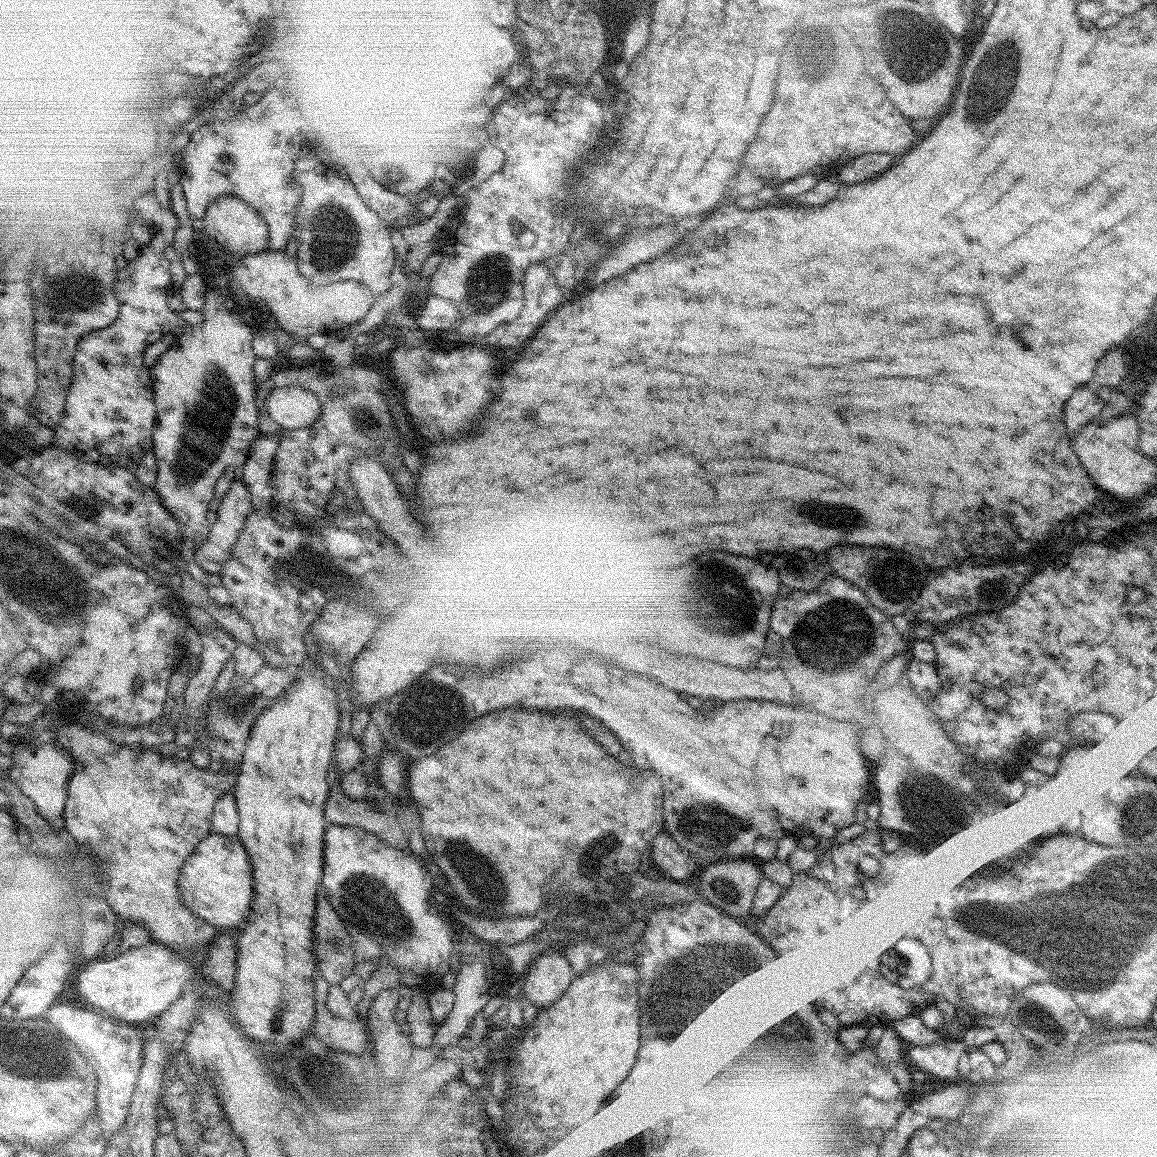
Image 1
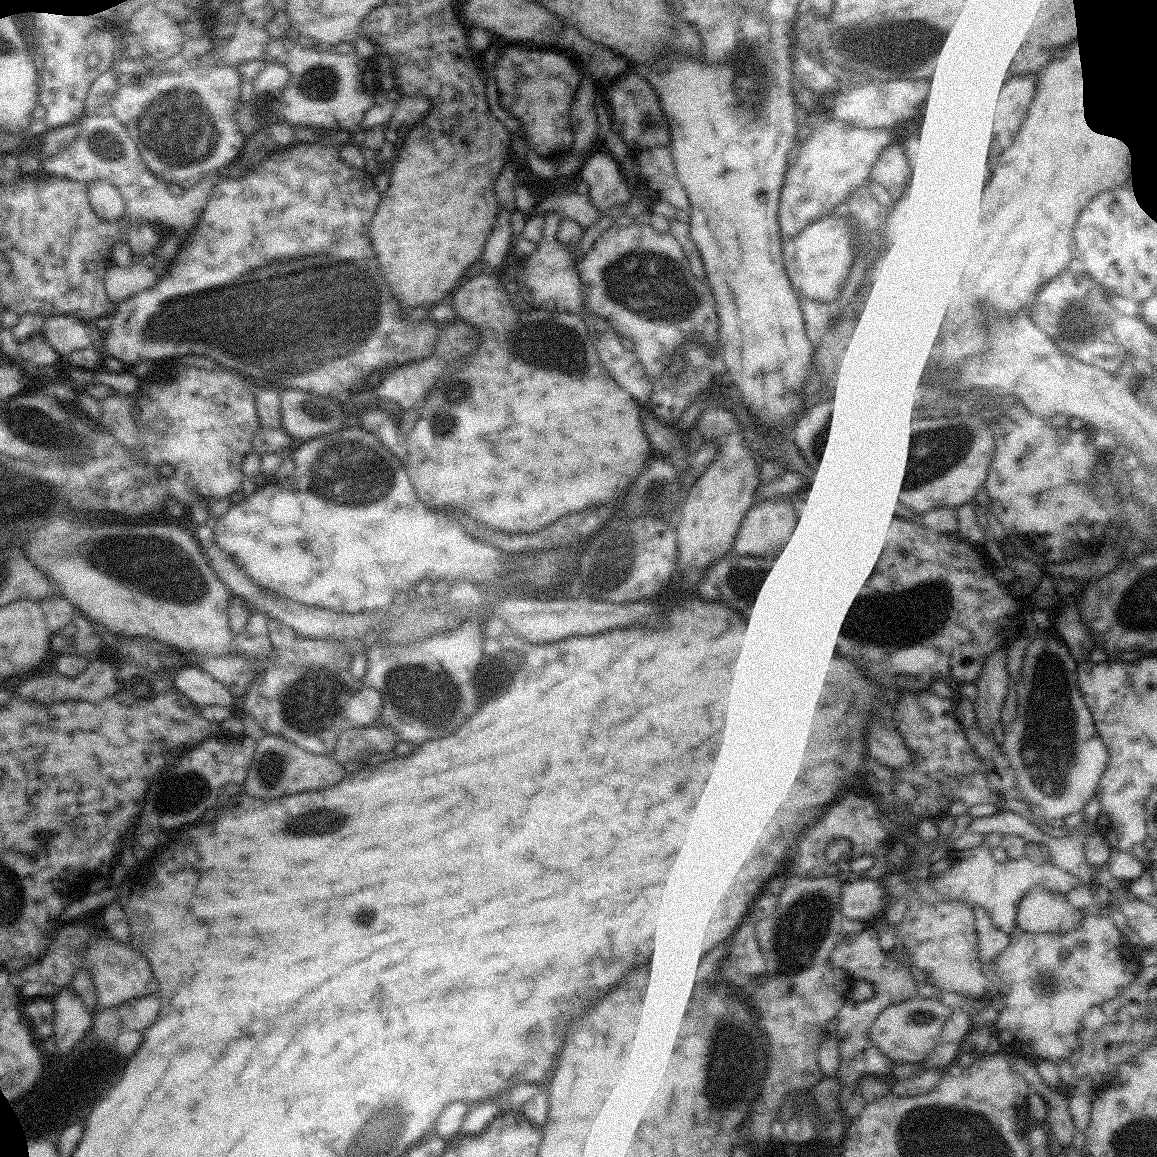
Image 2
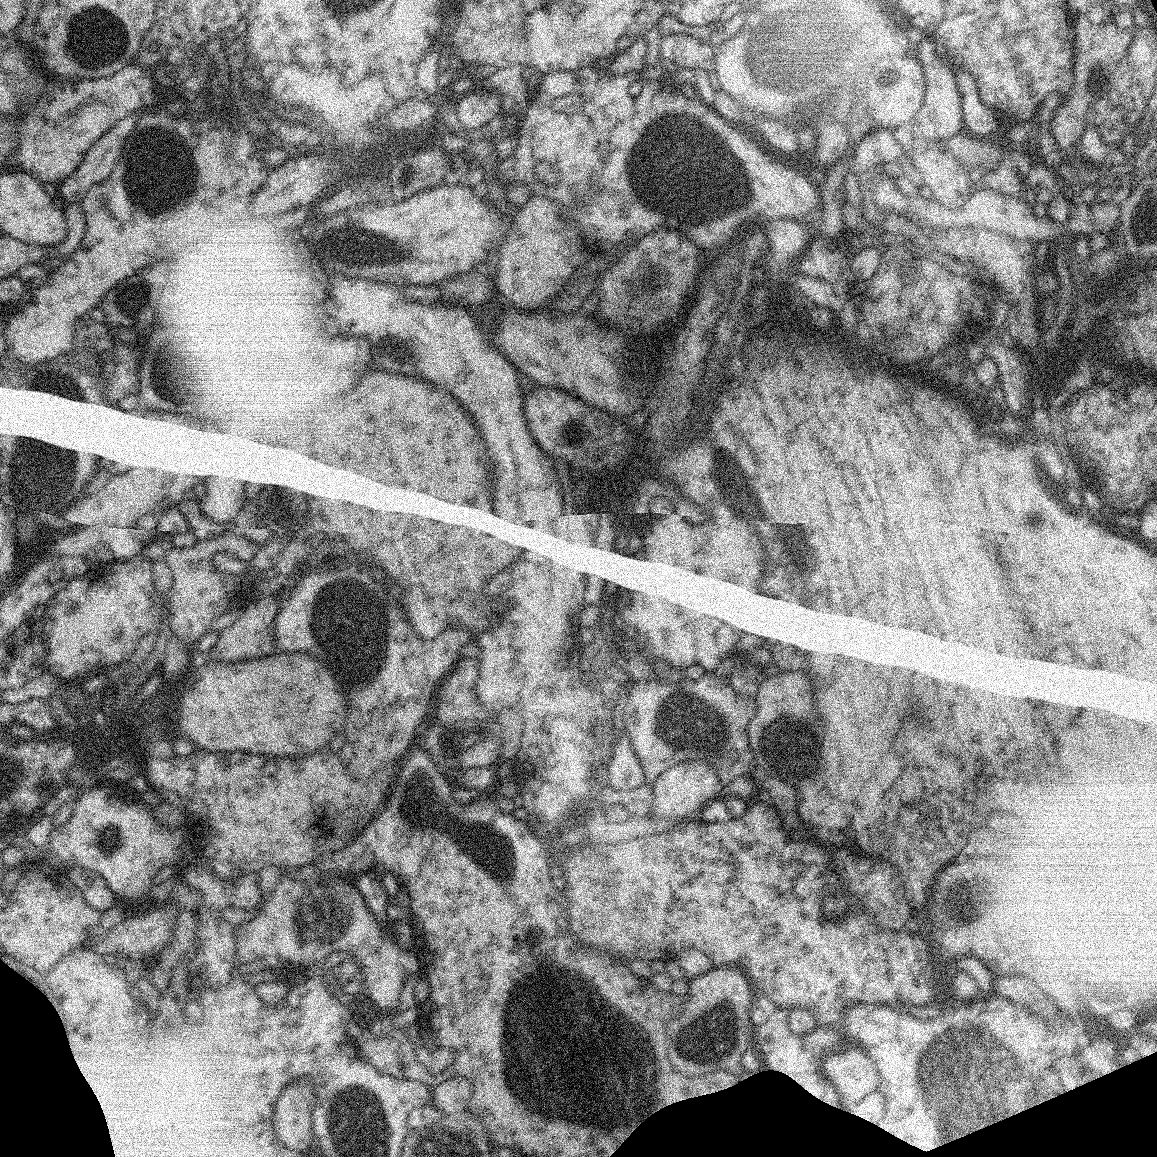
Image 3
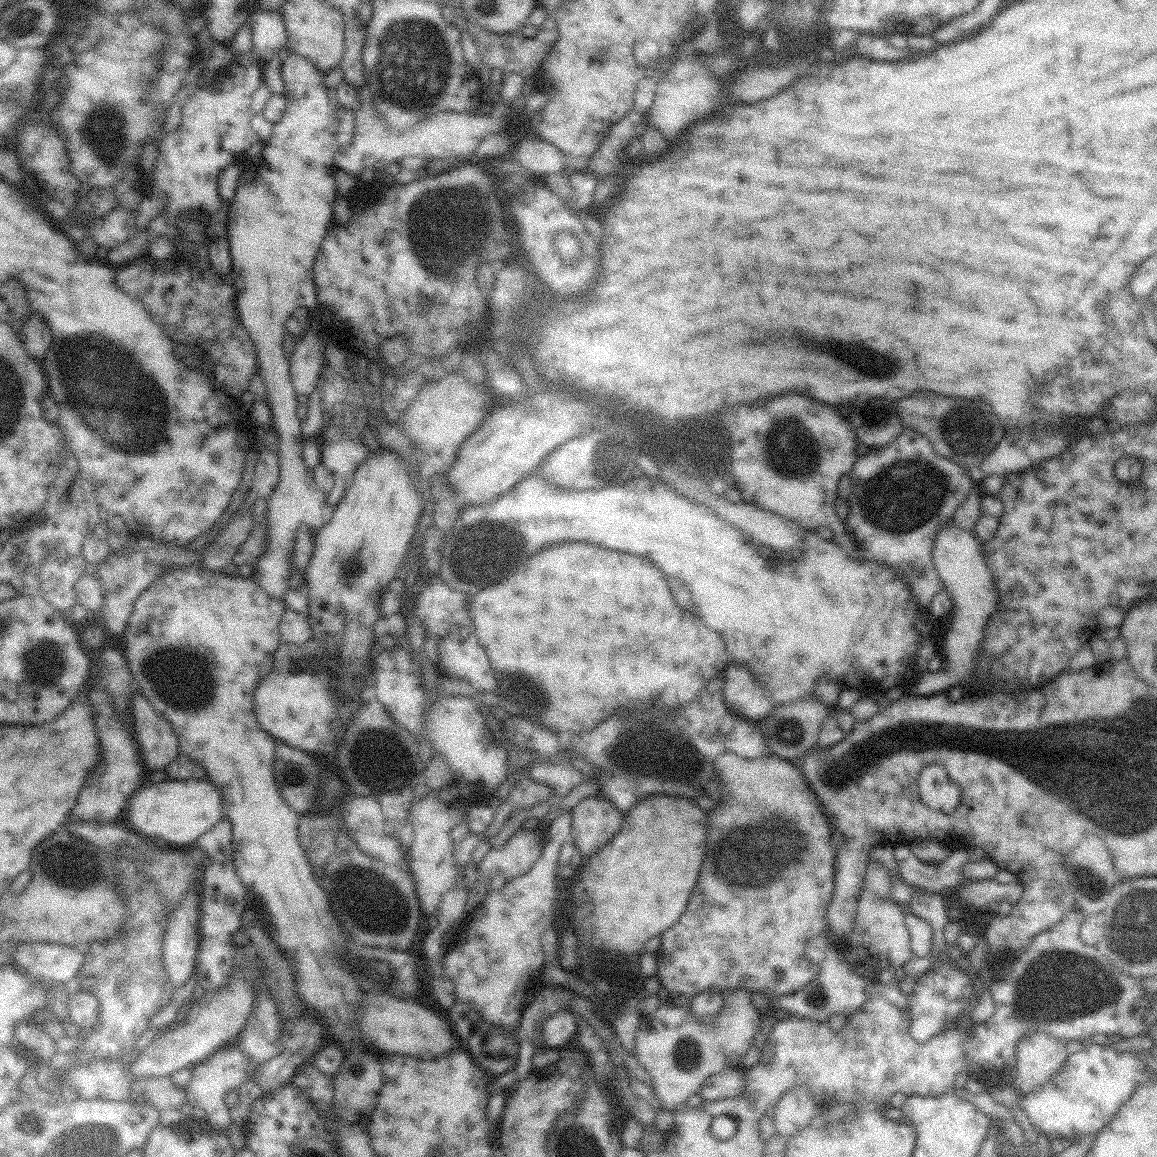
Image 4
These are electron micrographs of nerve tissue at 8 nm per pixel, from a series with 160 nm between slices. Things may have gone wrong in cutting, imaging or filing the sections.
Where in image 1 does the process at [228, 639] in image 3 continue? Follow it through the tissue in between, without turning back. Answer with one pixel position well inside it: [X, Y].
[546, 980]

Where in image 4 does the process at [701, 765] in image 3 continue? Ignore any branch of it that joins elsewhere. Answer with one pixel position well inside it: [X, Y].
[958, 557]

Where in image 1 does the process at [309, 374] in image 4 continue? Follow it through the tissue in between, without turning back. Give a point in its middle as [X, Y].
[213, 556]

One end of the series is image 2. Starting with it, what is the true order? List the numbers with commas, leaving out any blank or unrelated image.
2, 1, 4, 3

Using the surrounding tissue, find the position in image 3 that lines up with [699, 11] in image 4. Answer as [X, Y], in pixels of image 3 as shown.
[993, 265]

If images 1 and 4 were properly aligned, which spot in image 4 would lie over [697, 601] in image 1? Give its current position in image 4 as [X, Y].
[772, 452]

